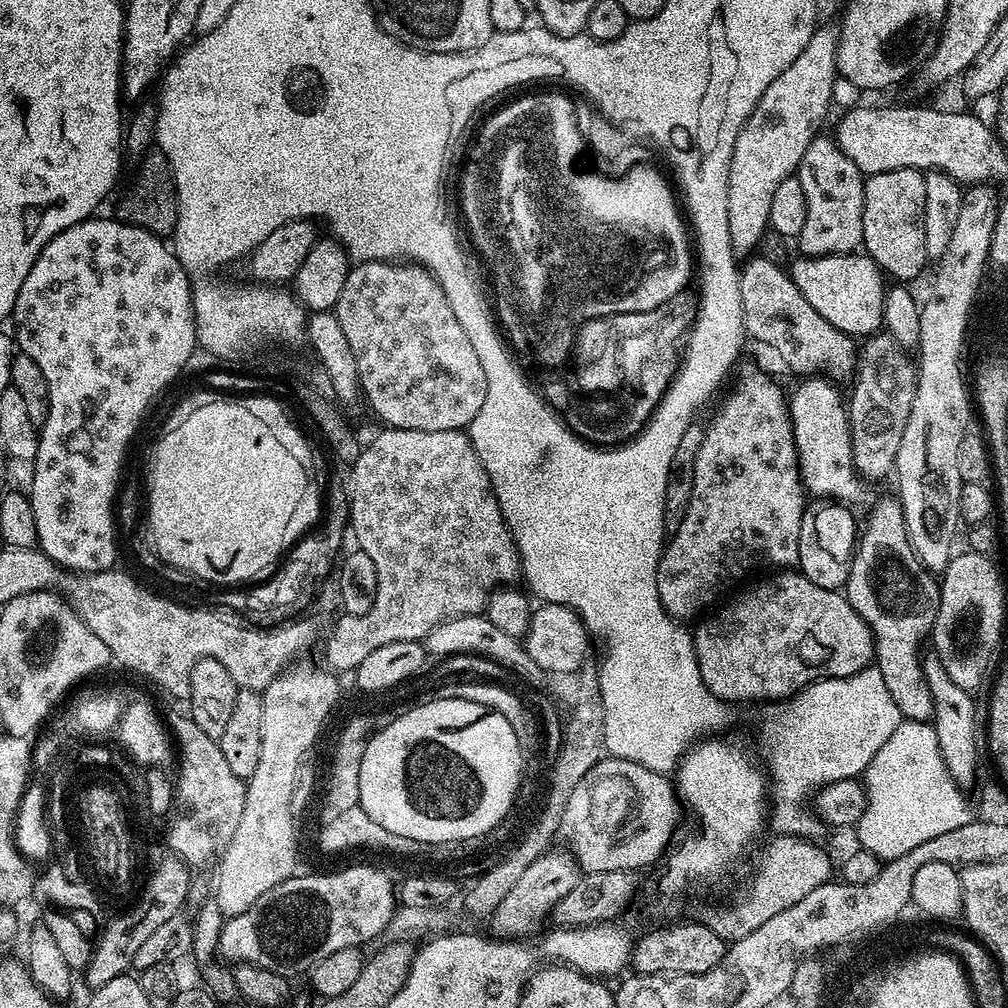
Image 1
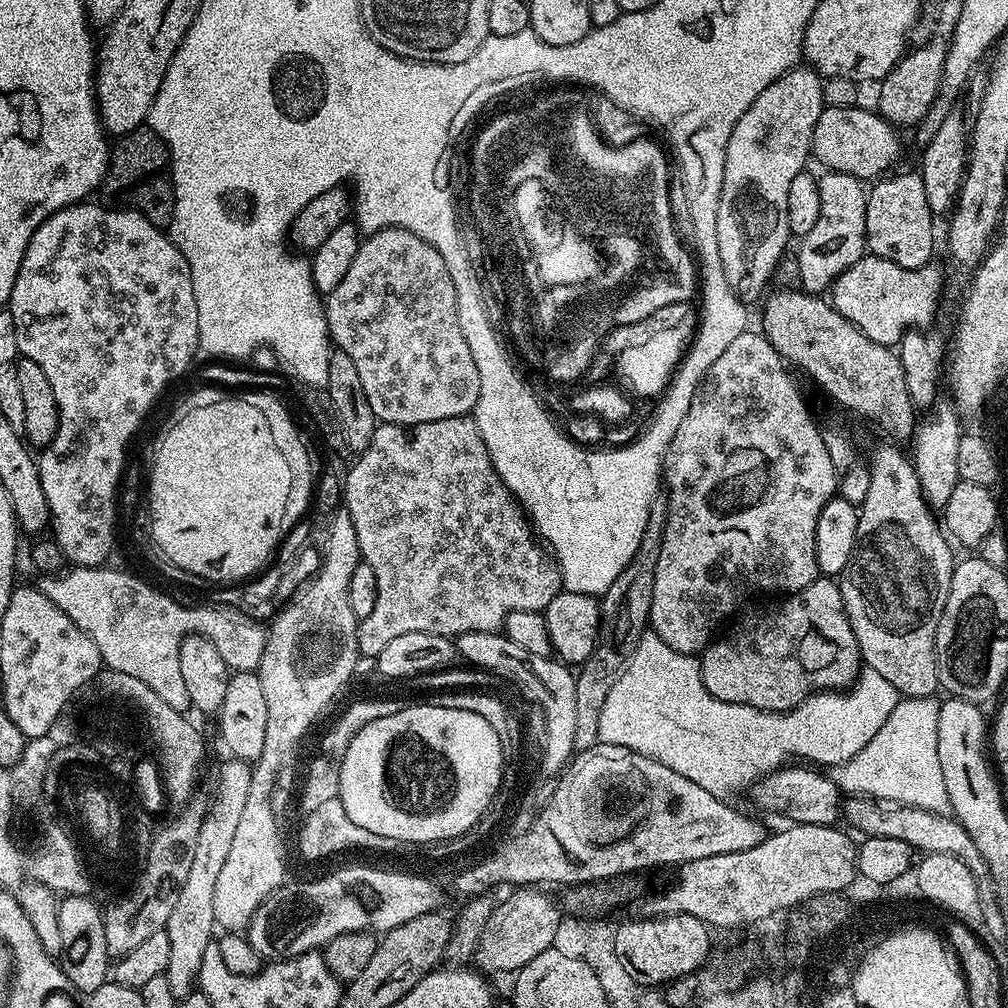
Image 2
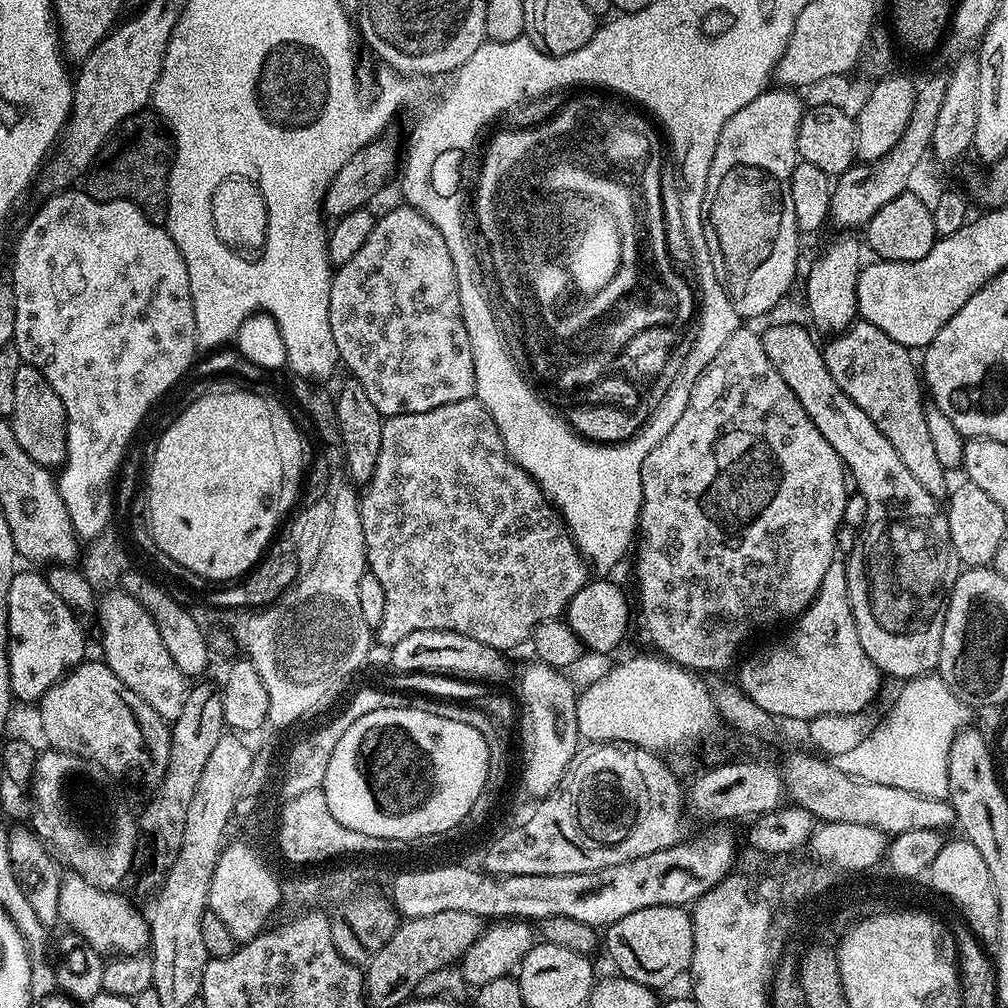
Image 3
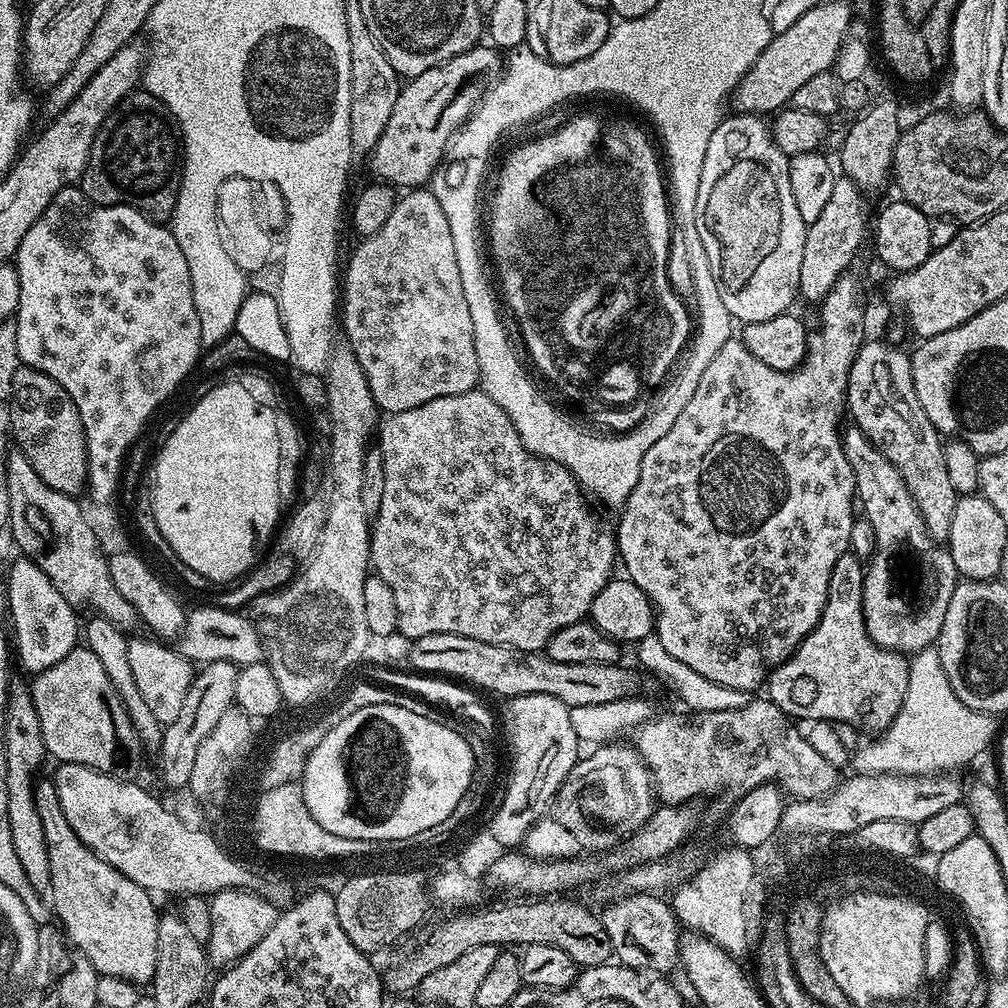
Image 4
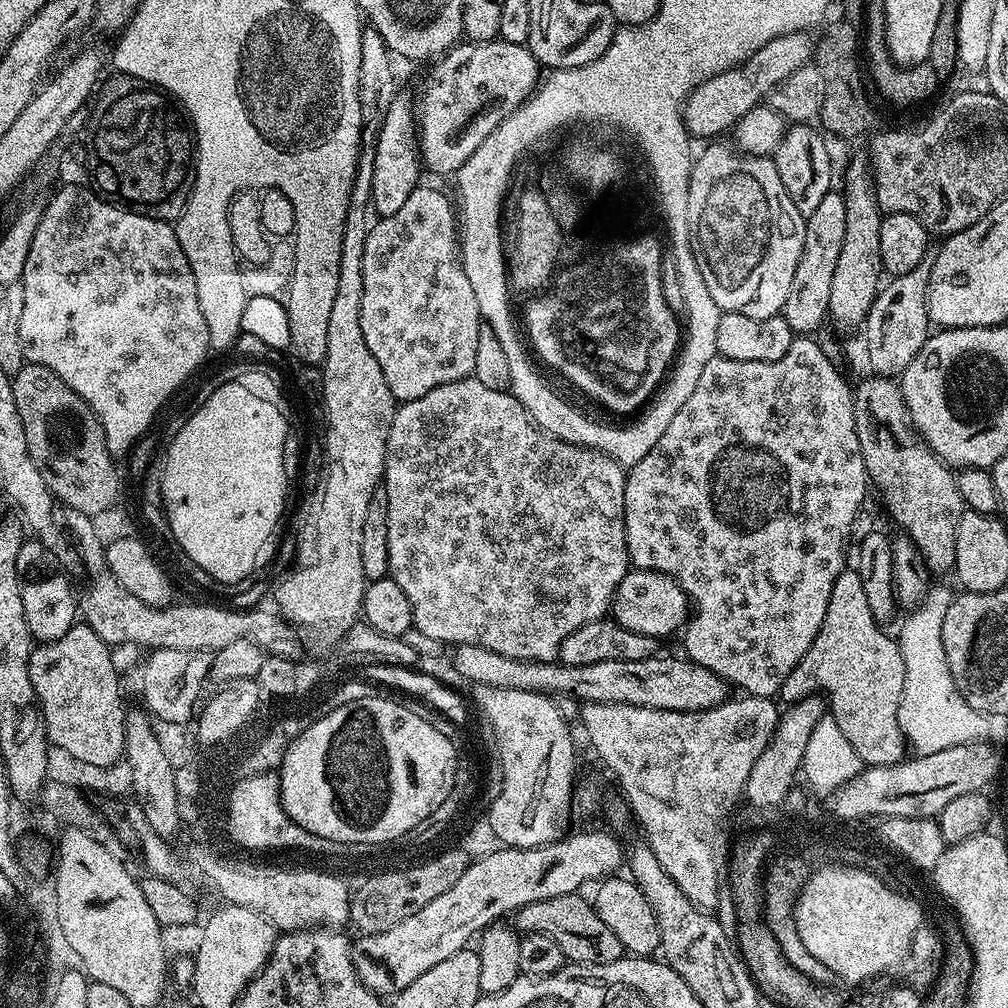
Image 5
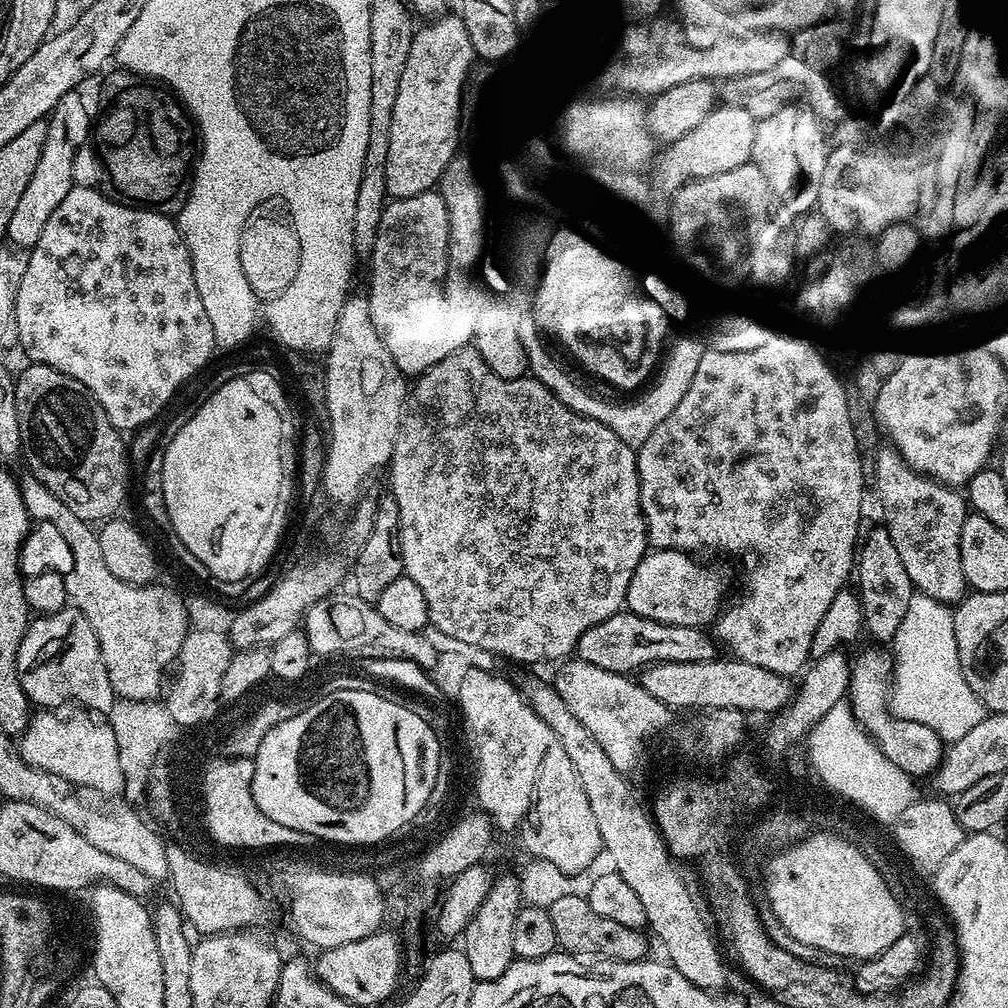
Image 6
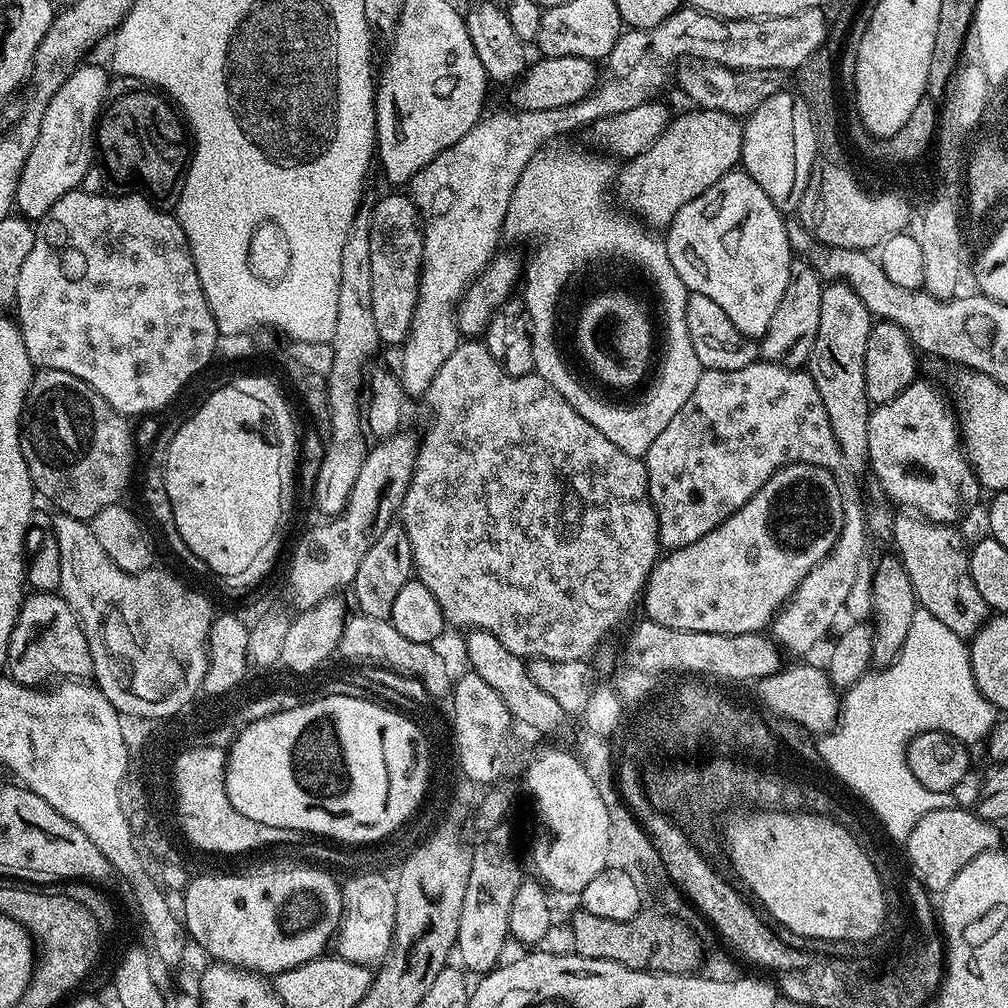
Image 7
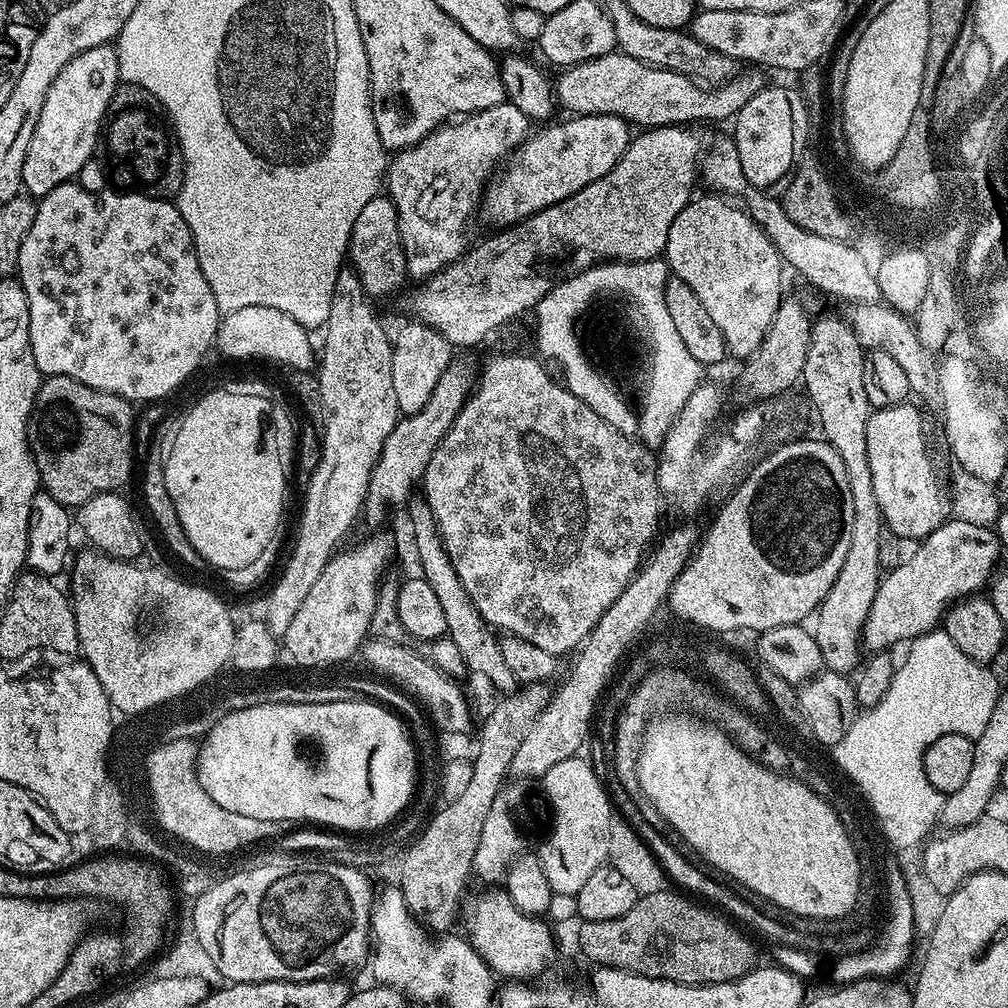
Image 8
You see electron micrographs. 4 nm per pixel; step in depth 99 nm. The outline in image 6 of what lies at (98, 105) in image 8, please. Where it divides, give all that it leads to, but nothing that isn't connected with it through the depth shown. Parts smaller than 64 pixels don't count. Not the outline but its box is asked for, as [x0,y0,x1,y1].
[7,91,90,250]

